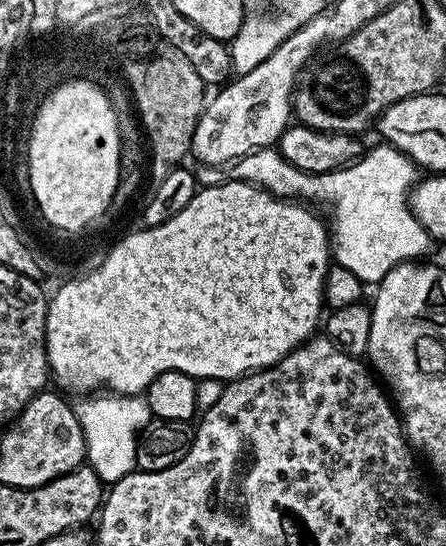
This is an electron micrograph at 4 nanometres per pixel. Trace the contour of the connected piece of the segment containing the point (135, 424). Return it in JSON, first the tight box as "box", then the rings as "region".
{"box":[74,395,152,485],"region":[[[90,395],[76,403],[74,413],[84,429],[87,464],[100,477],[103,484],[112,485],[136,469],[135,455],[138,434],[152,416],[145,396]]]}

